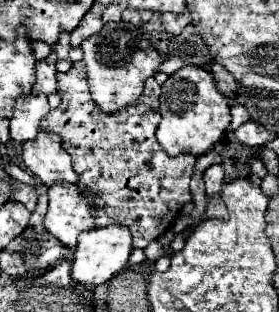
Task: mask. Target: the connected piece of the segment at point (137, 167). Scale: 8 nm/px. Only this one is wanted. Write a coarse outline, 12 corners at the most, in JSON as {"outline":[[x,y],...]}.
{"outline":[[84,62],[56,76],[62,138],[94,228],[146,248],[192,202],[196,156],[154,134],[160,88],[102,114]]}

